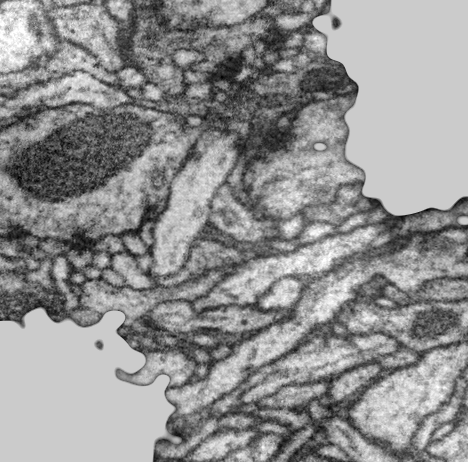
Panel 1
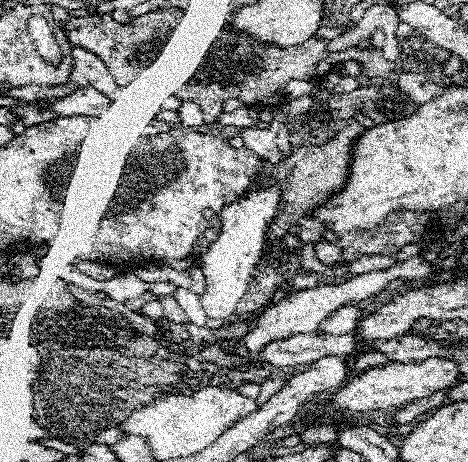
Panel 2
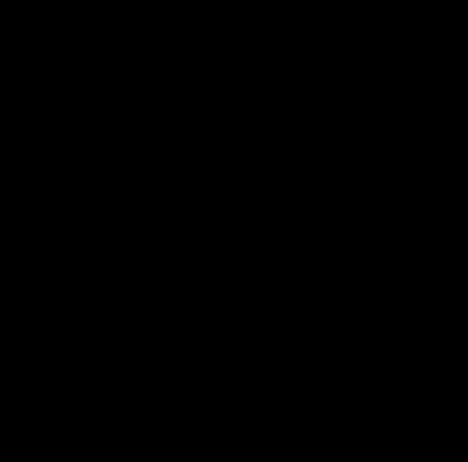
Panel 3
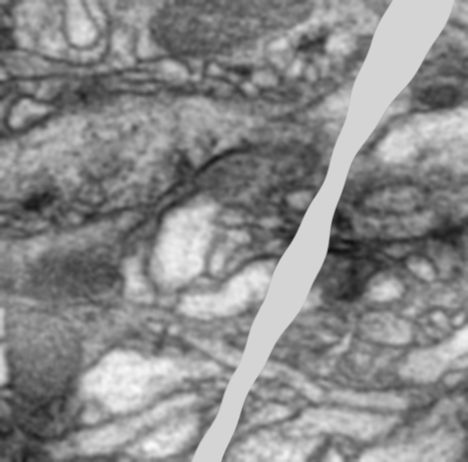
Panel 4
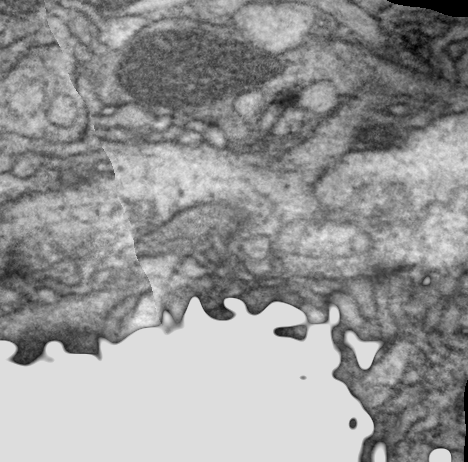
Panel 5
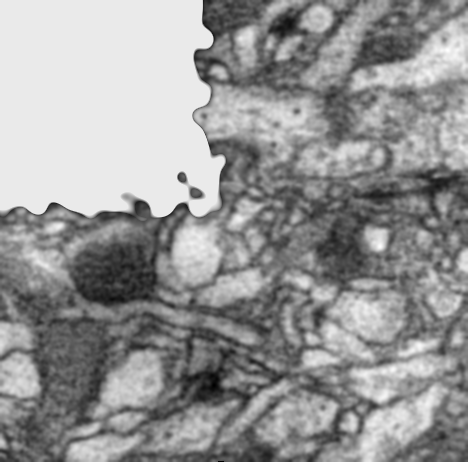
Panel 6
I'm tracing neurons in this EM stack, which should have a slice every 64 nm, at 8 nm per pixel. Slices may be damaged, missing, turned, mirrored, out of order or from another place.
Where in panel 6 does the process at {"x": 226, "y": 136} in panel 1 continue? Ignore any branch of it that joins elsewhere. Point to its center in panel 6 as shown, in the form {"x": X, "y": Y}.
{"x": 194, "y": 258}

